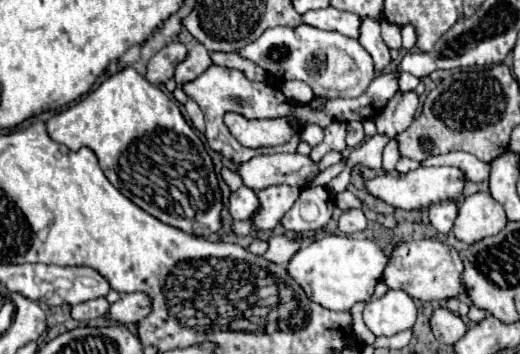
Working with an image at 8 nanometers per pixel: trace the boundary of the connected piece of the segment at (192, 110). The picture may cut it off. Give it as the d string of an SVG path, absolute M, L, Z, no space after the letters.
M188 100L186 104L184 104L184 108L186 108L186 114L190 116L190 122L196 130L198 130L200 133L204 133L205 131L205 121L202 116L202 110L198 108L198 104L194 102L194 100Z

